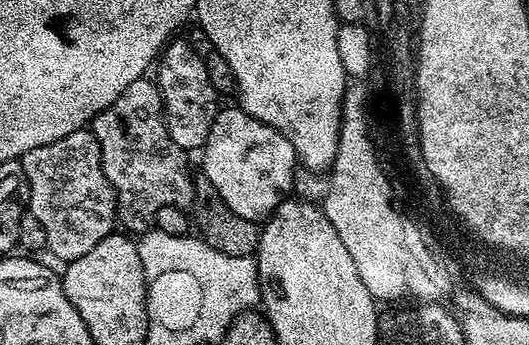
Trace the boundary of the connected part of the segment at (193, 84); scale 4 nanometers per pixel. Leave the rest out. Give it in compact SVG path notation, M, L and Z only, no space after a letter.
M172 40L157 58L157 84L163 100L163 118L167 124L169 139L173 139L173 143L177 143L179 149L199 151L206 146L209 131L221 108L220 94L209 79L204 54L196 51L190 40L174 41Z

